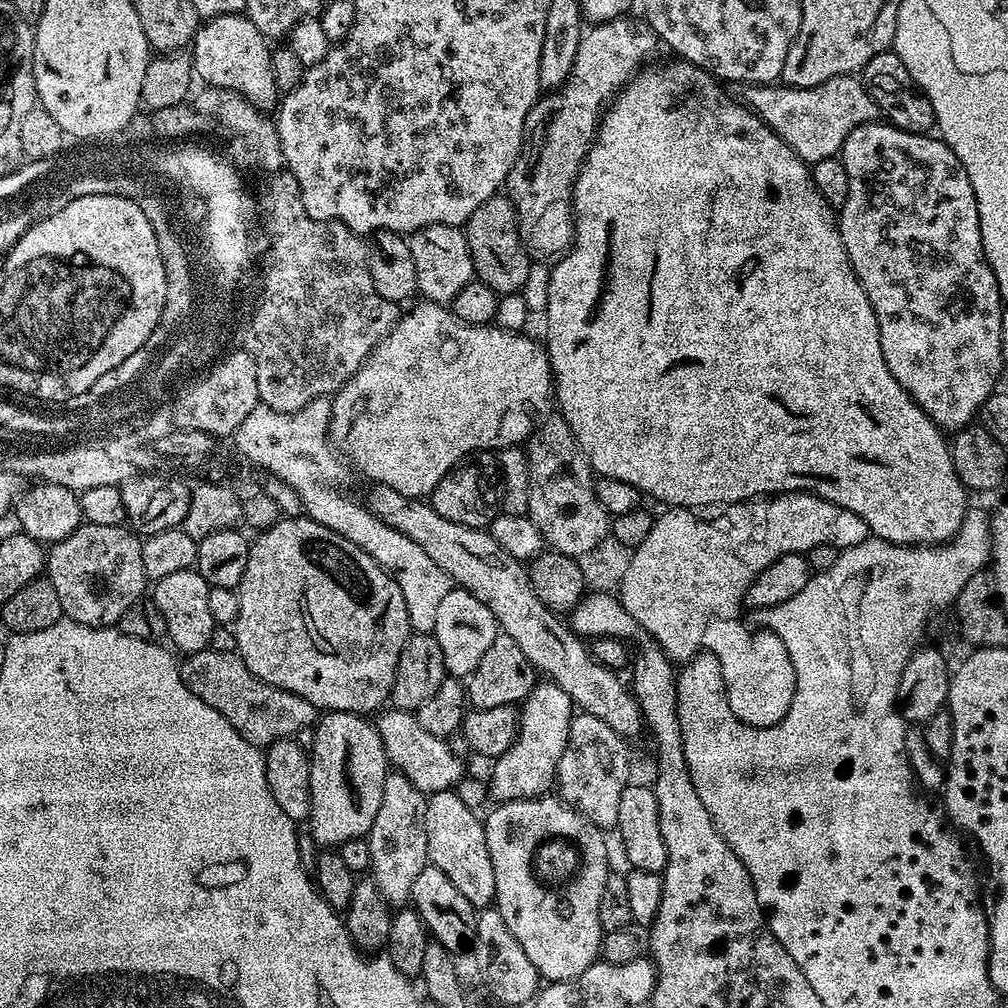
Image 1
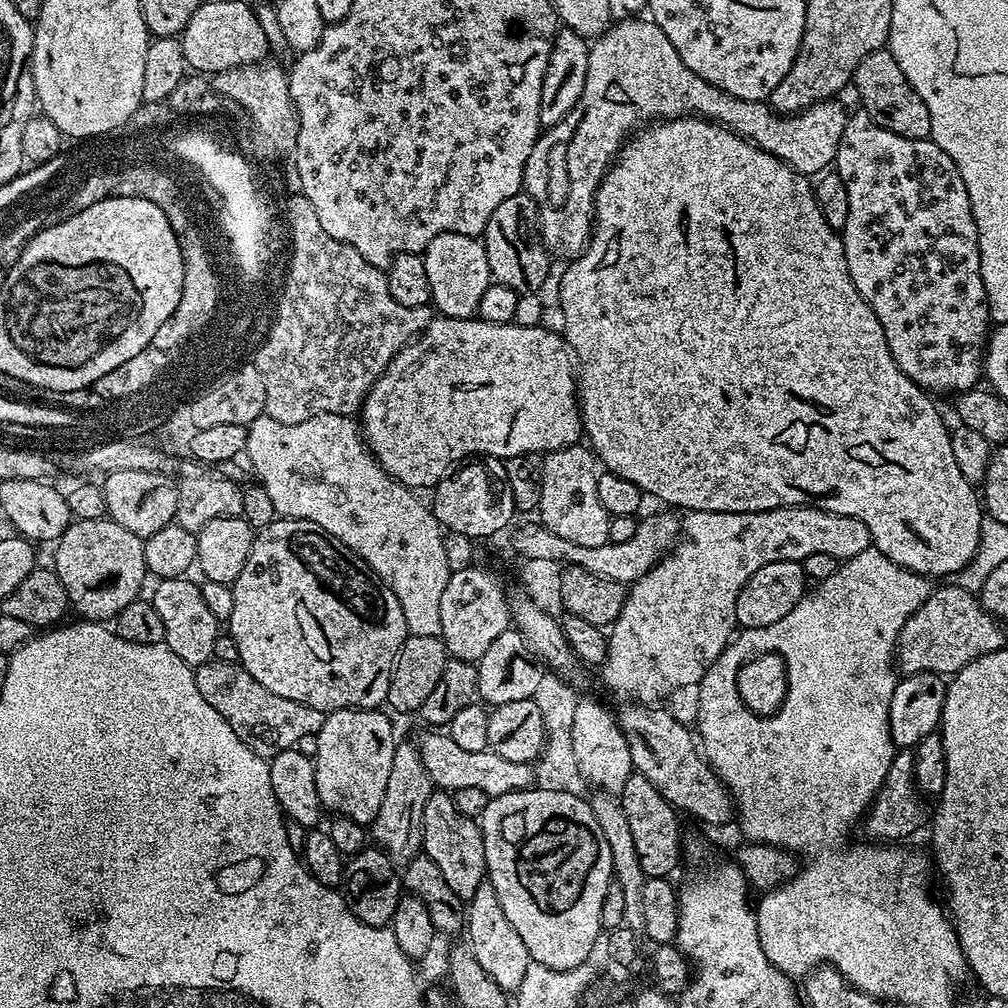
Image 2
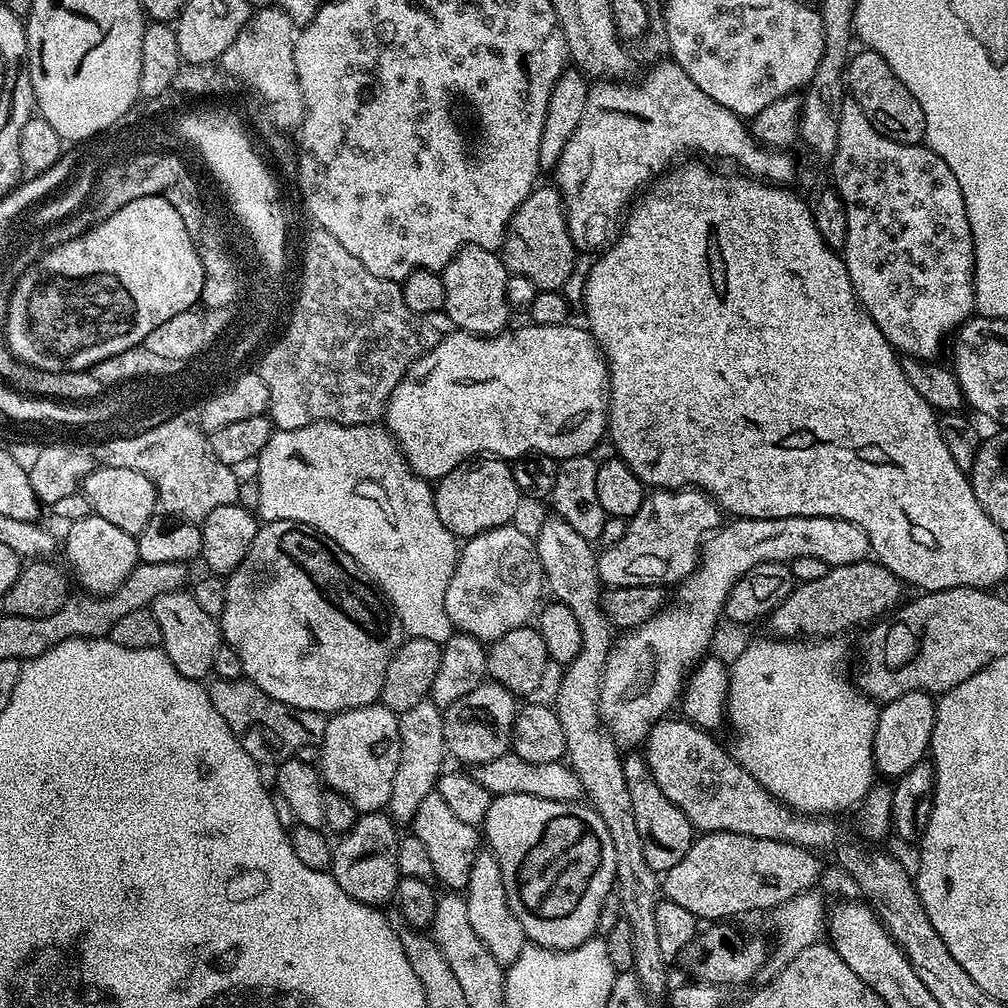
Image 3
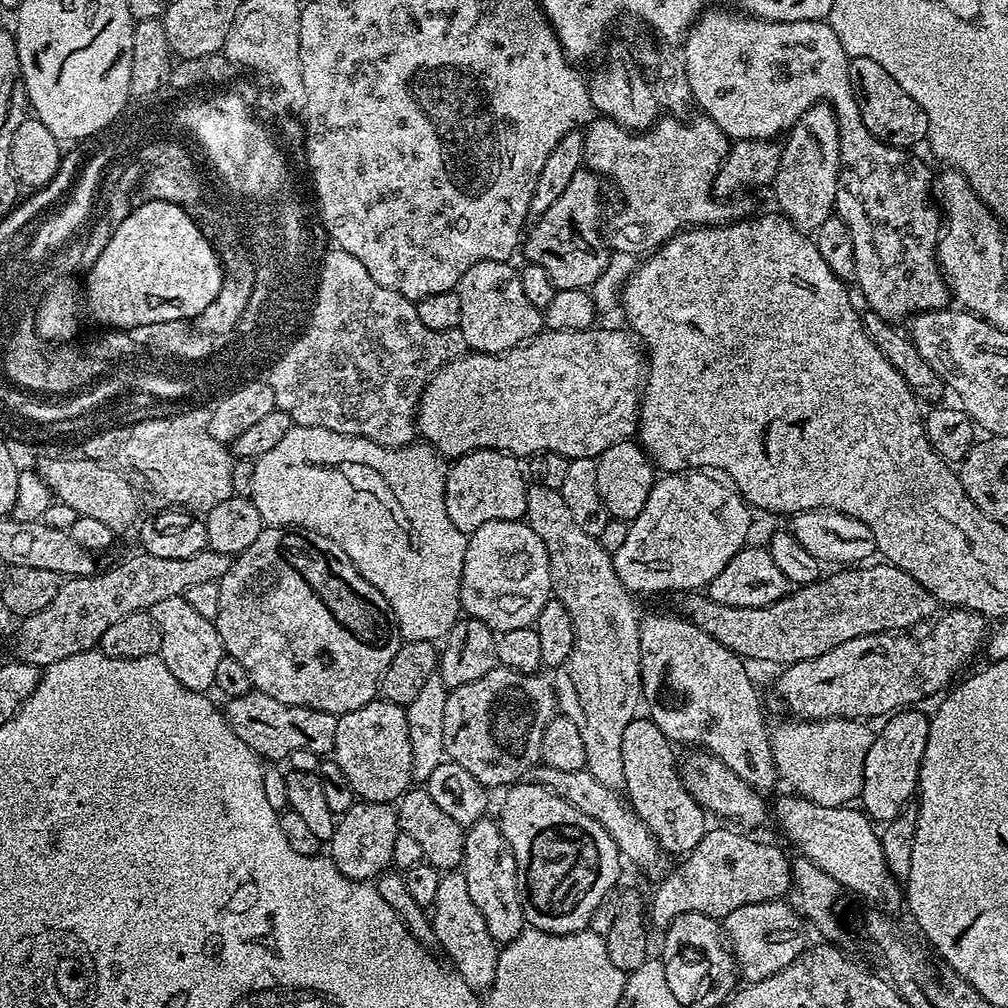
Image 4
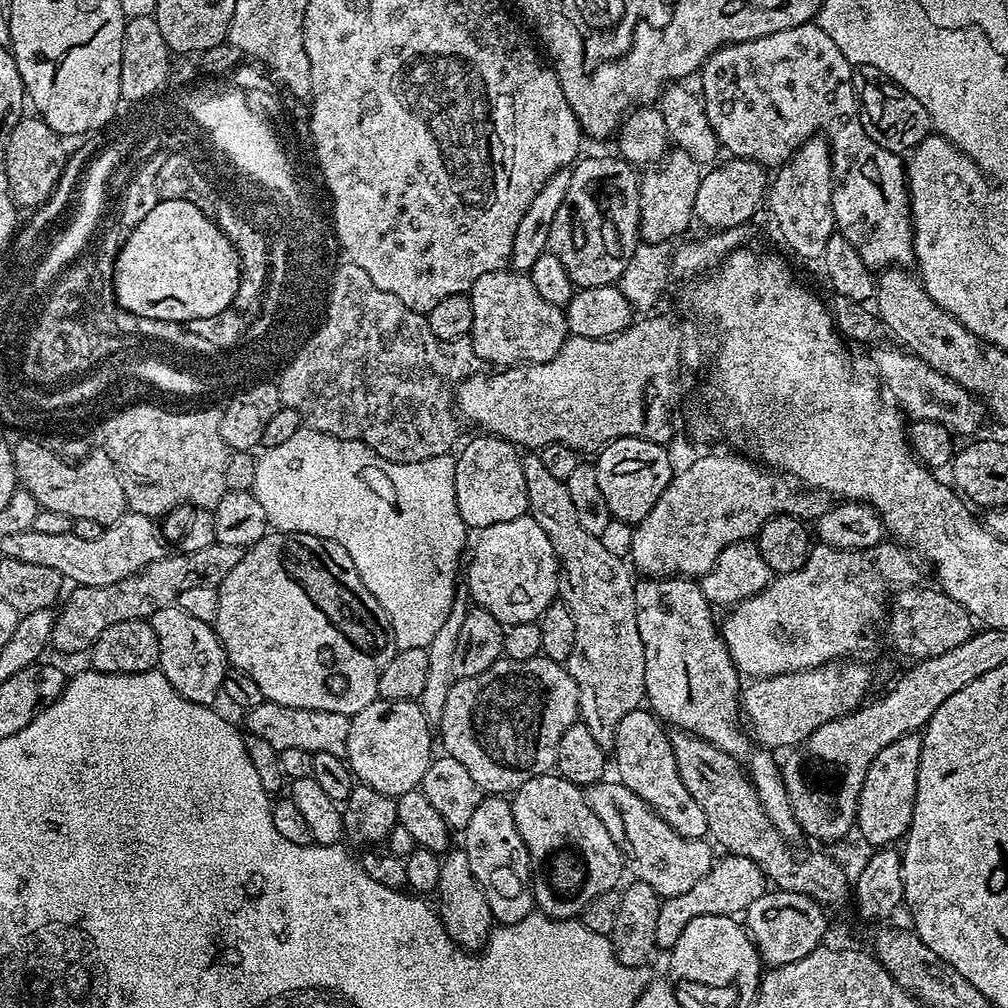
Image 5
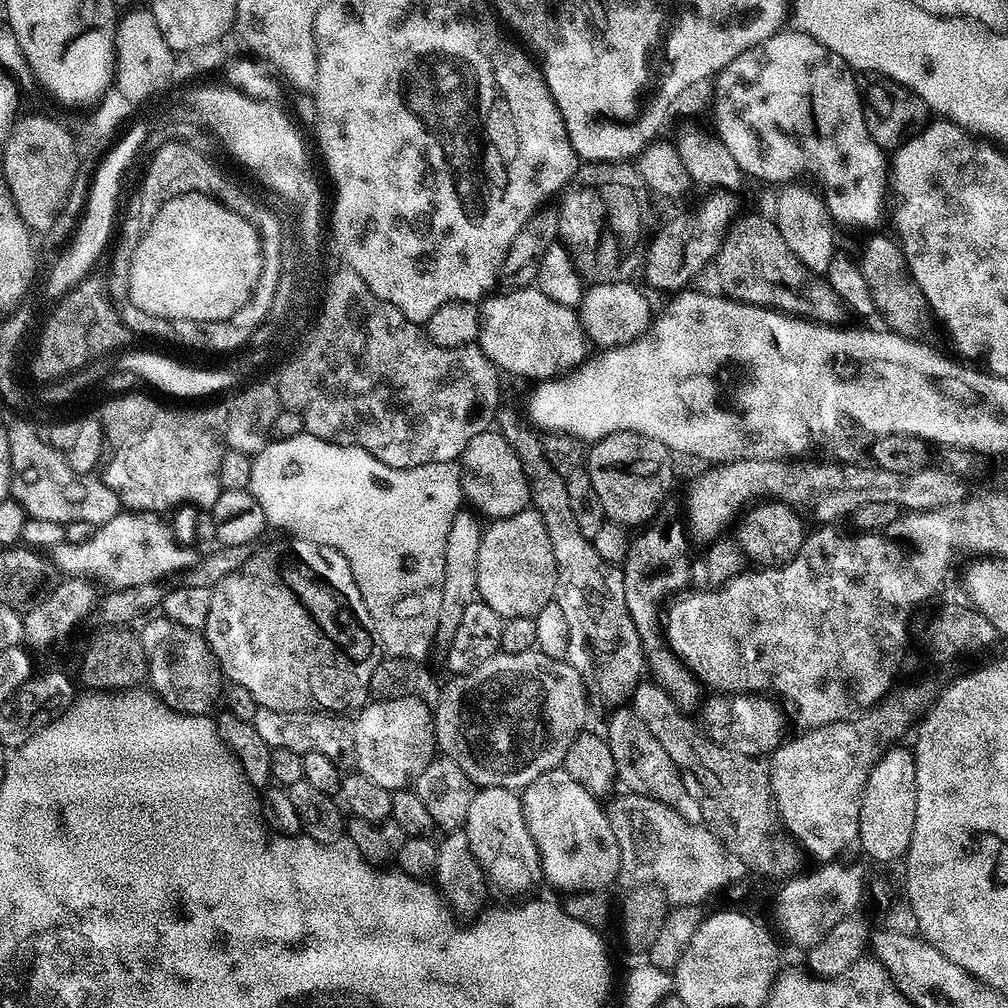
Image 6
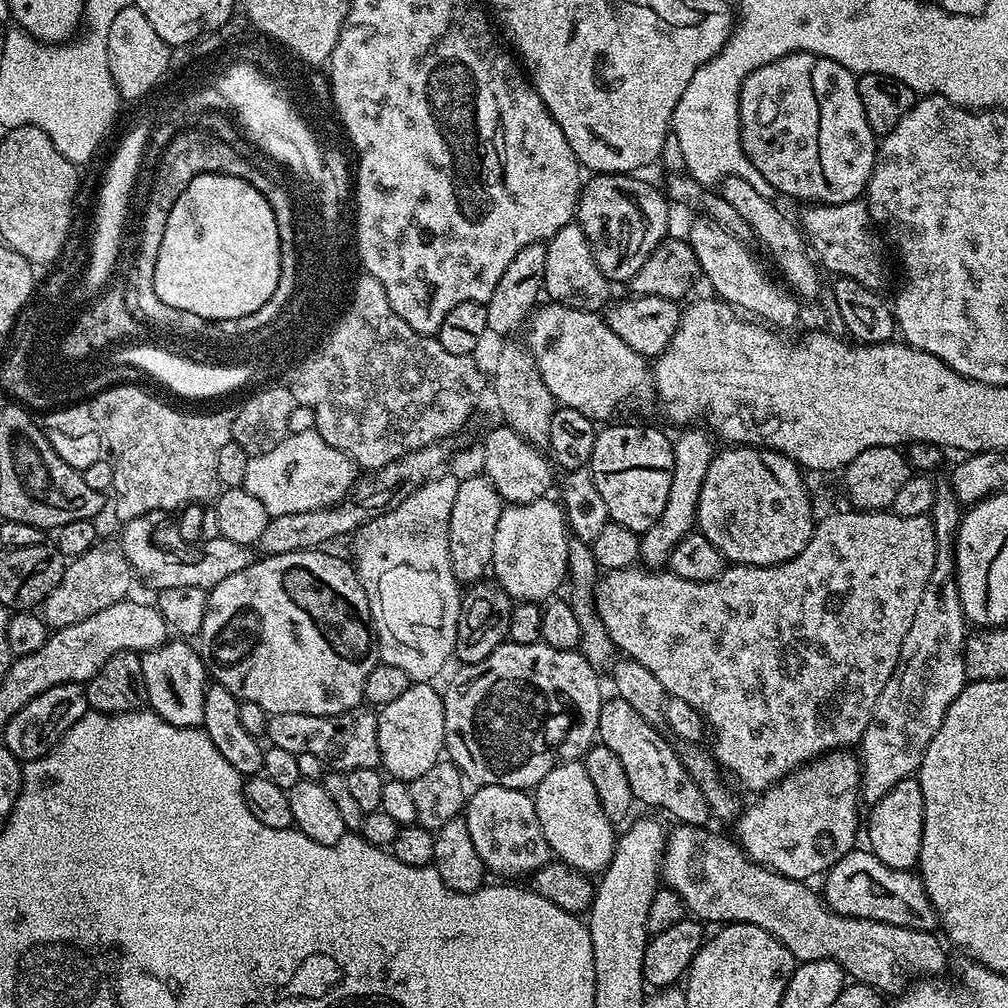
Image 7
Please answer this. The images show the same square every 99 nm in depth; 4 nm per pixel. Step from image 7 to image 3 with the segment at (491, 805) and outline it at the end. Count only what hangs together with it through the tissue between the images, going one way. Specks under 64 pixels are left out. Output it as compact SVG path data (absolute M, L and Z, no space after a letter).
M482 850L474 858L464 901L470 914L470 926L474 926L474 934L482 938L486 950L490 950L502 966L513 964L526 947L526 937L522 922L518 922L518 918L514 918L514 910L510 910L506 886L502 882L502 866L498 866L498 858L490 850Z

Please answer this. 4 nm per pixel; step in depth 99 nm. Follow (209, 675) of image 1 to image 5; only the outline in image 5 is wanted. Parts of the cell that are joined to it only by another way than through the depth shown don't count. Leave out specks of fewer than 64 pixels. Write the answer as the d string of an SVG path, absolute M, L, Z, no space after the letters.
M262 703L247 709L248 736L262 738L262 742L270 742L277 752L282 750L306 750L307 752L325 752L348 755L348 739L350 738L351 719L342 714L334 714L326 710L306 710L305 708L291 708L277 704Z

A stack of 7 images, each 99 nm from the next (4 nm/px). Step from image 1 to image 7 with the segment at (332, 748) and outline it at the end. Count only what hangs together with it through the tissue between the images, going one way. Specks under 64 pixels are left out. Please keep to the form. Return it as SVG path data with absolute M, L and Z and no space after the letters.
M413 682L394 702L379 709L378 750L383 771L393 780L411 781L426 774L442 760L444 747L444 698L428 682Z

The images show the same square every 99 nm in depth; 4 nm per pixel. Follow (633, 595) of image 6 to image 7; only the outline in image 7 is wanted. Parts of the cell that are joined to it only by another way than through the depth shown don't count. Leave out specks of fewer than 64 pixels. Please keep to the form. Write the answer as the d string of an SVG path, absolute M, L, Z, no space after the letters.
M688 426L681 432L684 433L672 440L674 478L670 478L670 495L666 498L666 507L662 509L658 522L654 522L654 526L650 526L650 530L642 533L640 538L640 560L652 570L663 569L668 563L668 554L674 550L676 543L696 528L698 494L702 494L706 470L710 470L710 462L718 451L717 445L712 445L714 436L711 431L700 426Z

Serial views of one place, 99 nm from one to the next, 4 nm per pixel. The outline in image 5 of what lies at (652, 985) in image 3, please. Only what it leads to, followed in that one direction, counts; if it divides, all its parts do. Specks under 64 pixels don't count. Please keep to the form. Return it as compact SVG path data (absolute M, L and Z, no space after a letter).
M528 454L523 457L522 474L526 474L527 515L532 516L534 522L538 522L538 526L542 526L546 538L550 538L550 546L554 546L556 566L560 574L558 596L574 614L574 650L566 662L566 667L574 678L578 690L579 719L588 727L590 734L594 734L598 746L612 750L616 746L618 722L622 722L626 714L641 707L646 700L646 654L642 650L642 638L638 638L638 618L634 606L634 572L626 563L625 557L608 553L606 546L602 546L600 537L586 534L586 530L578 526L570 490L566 490L564 481L553 478L548 473L539 454Z

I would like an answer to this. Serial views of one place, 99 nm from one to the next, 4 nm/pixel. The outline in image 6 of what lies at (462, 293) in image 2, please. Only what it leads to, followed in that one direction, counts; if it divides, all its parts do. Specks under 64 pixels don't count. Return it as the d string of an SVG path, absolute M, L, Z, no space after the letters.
M529 286L497 291L483 297L479 309L478 343L488 361L501 373L533 376L536 382L551 380L571 372L589 355L590 341L580 325L577 309L562 306L554 302L554 298L546 298L540 288Z

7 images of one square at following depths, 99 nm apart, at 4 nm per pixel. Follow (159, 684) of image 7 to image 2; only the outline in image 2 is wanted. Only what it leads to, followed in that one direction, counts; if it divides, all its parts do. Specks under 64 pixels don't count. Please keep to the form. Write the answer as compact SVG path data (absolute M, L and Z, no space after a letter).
M179 576L173 580L162 580L155 585L157 588L150 593L154 610L158 610L158 618L162 618L164 643L168 651L176 655L185 666L204 664L214 657L214 642L222 635L222 624L210 614L202 599L202 590L197 581Z

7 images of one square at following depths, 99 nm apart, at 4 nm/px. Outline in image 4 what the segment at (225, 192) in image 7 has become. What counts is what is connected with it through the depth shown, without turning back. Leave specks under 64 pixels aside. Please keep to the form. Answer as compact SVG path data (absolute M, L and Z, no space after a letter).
M145 199L143 203L137 203L132 211L128 213L128 217L122 222L122 226L118 226L118 230L114 230L114 238L110 238L110 242L106 242L106 250L102 250L102 254L98 254L97 260L93 262L88 270L90 279L86 283L86 289L89 293L92 292L90 307L94 310L94 318L112 320L112 324L118 326L139 326L139 324L148 324L148 320L169 320L170 322L192 320L196 314L202 314L204 310L210 308L218 298L224 280L223 266L220 264L215 249L204 236L197 222L192 220L190 214L184 212L183 208L164 200Z

